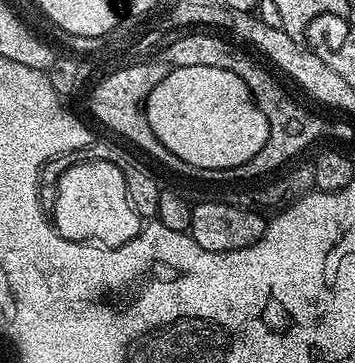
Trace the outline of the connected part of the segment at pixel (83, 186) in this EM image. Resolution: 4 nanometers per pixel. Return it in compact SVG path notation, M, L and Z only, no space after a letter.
M86 158L86 161L68 167L59 176L54 210L50 214L53 226L64 239L91 241L108 249L129 243L142 225L140 215L128 198L121 170L104 159Z

